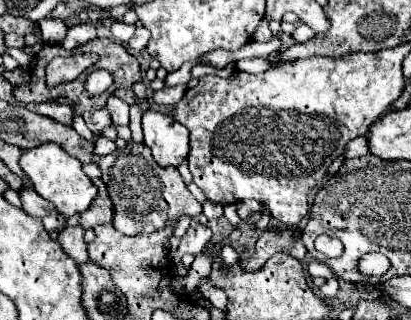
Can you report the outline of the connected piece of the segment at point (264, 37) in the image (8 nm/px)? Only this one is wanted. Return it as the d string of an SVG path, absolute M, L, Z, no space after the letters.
M263 18L263 20L259 22L255 34L253 34L253 40L257 40L257 42L269 42L271 38L273 38L273 34L271 34L271 30L269 30L269 22L267 22L267 18Z

